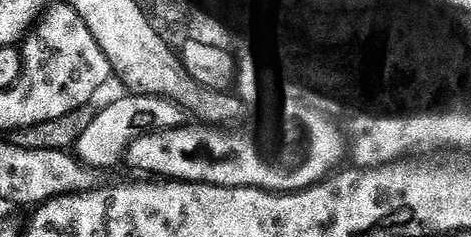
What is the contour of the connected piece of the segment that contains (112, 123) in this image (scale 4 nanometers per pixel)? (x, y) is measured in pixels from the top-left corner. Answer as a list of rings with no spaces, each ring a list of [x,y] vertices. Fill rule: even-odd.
[[[130,93],[125,98],[117,98],[110,106],[105,106],[90,122],[81,127],[81,134],[75,140],[75,154],[90,168],[111,166],[126,155],[130,144],[143,135],[159,130],[175,130],[187,122],[187,114],[171,98],[155,95]]]

